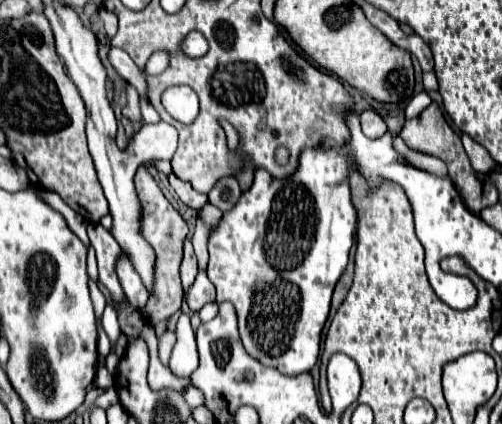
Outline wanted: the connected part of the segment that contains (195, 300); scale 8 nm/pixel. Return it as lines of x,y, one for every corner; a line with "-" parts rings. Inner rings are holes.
199,270
197,274
197,280
195,284
191,286
189,294
185,294
191,310
199,310
203,304
207,302
213,302
215,300
215,286
213,282
207,278
207,272
205,270

